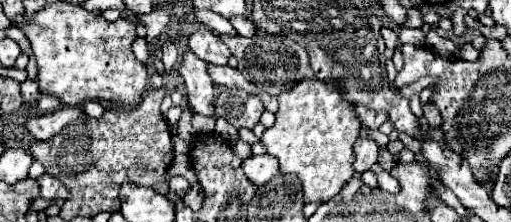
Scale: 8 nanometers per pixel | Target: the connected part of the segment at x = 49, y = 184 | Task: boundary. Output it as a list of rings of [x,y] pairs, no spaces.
[[[41,175],[39,179],[39,185],[41,185],[41,195],[43,199],[51,201],[51,199],[67,199],[69,197],[69,191],[65,189],[65,185],[61,185],[59,179],[55,179],[53,175]]]

